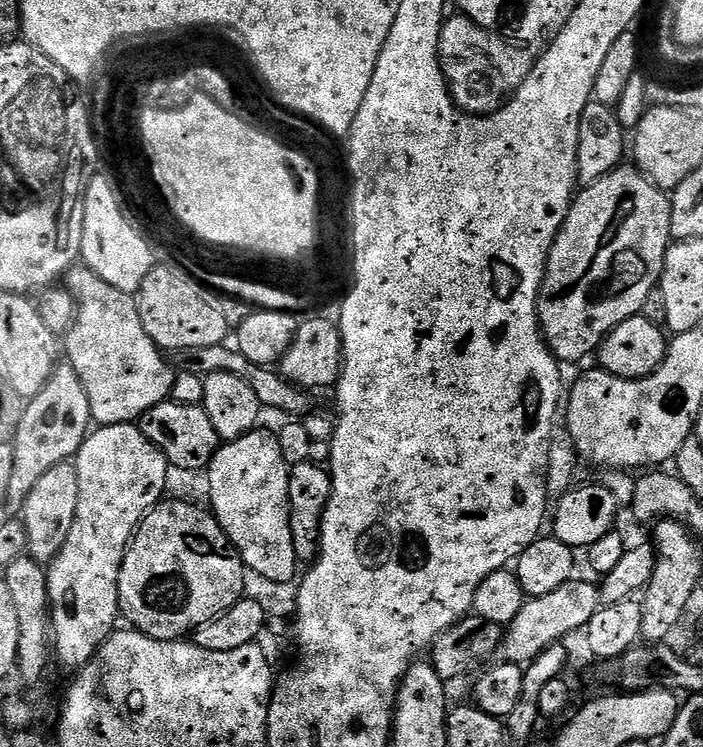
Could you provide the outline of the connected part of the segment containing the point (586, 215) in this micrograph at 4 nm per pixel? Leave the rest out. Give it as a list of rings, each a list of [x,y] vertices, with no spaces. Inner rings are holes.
[[[621,166],[612,172],[607,172],[605,176],[598,178],[592,184],[584,184],[575,193],[572,209],[568,211],[568,216],[560,228],[560,233],[556,235],[556,240],[552,243],[552,249],[548,255],[548,264],[544,267],[544,281],[540,287],[540,296],[536,300],[540,330],[544,334],[544,341],[548,344],[548,348],[554,353],[557,360],[568,365],[576,364],[579,360],[586,359],[591,352],[593,355],[599,349],[600,344],[616,327],[622,322],[626,322],[626,318],[643,313],[646,306],[646,298],[650,298],[650,290],[654,290],[660,283],[660,275],[664,269],[664,259],[672,239],[672,202],[669,193],[665,189],[659,188],[657,184],[652,183],[635,166]]]

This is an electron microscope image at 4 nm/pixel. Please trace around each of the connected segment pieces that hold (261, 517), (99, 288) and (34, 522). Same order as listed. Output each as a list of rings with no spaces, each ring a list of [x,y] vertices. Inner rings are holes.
[[[253,430],[237,440],[221,443],[214,458],[207,466],[210,478],[210,511],[216,517],[222,530],[244,559],[245,569],[257,571],[273,582],[290,583],[298,576],[298,561],[294,554],[294,538],[290,534],[290,514],[288,513],[288,470],[289,465],[282,458],[275,435],[270,431]]]
[[[87,266],[73,267],[67,280],[66,288],[76,299],[77,309],[76,321],[66,333],[66,360],[85,387],[91,419],[100,426],[139,421],[143,412],[171,397],[173,365],[146,334],[139,303],[129,293],[114,290]]]
[[[65,462],[54,466],[39,478],[26,498],[22,521],[28,535],[27,555],[40,565],[51,564],[52,559],[66,546],[70,526],[74,526],[74,514],[78,510],[78,474],[75,463]]]

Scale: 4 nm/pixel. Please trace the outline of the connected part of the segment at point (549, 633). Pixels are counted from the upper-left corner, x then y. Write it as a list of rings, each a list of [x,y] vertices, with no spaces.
[[[573,578],[568,580],[554,594],[542,594],[525,599],[522,610],[518,610],[518,618],[507,625],[500,648],[495,659],[505,664],[527,665],[537,652],[546,650],[551,644],[567,641],[571,632],[587,629],[590,618],[602,607],[599,587],[588,580]]]

